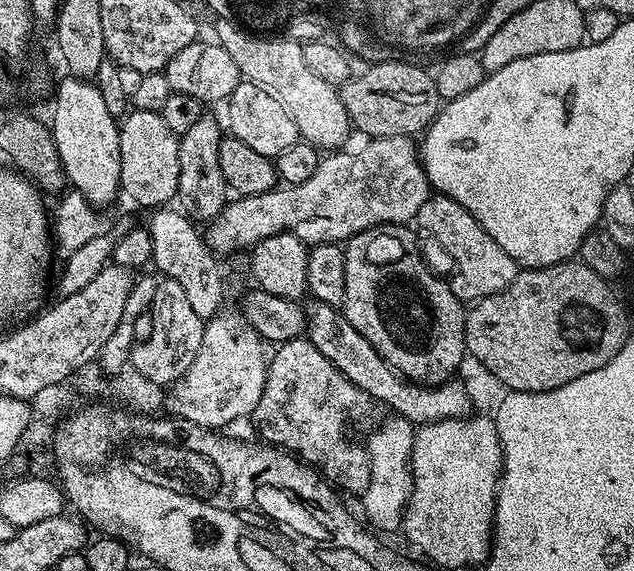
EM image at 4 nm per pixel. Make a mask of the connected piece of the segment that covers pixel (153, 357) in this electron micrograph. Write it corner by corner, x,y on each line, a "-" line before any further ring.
163,277
157,285
148,311
152,316
152,336
134,346
129,365
140,377
166,388
177,382
192,364
192,360
196,360
196,352
200,352
204,320
196,316
189,304
188,295
184,288
180,288
180,284
176,284
176,280

